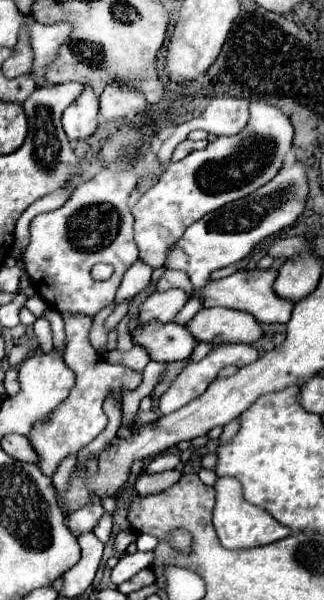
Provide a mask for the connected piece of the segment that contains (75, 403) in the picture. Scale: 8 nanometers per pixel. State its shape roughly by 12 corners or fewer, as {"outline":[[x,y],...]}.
{"outline":[[60,313],[72,393],[28,433],[44,475],[108,425],[104,399],[142,375],[88,343],[92,321]]}

